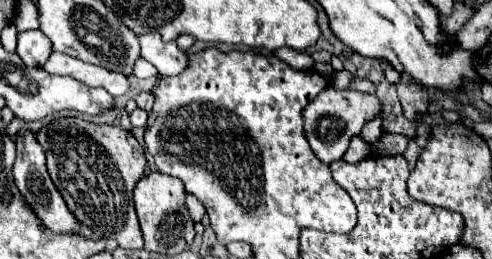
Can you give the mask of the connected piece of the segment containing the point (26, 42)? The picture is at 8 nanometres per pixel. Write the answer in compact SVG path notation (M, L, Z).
M42 30L20 32L16 54L20 56L20 60L26 66L42 66L52 54L50 40L48 40L48 36L42 34Z

